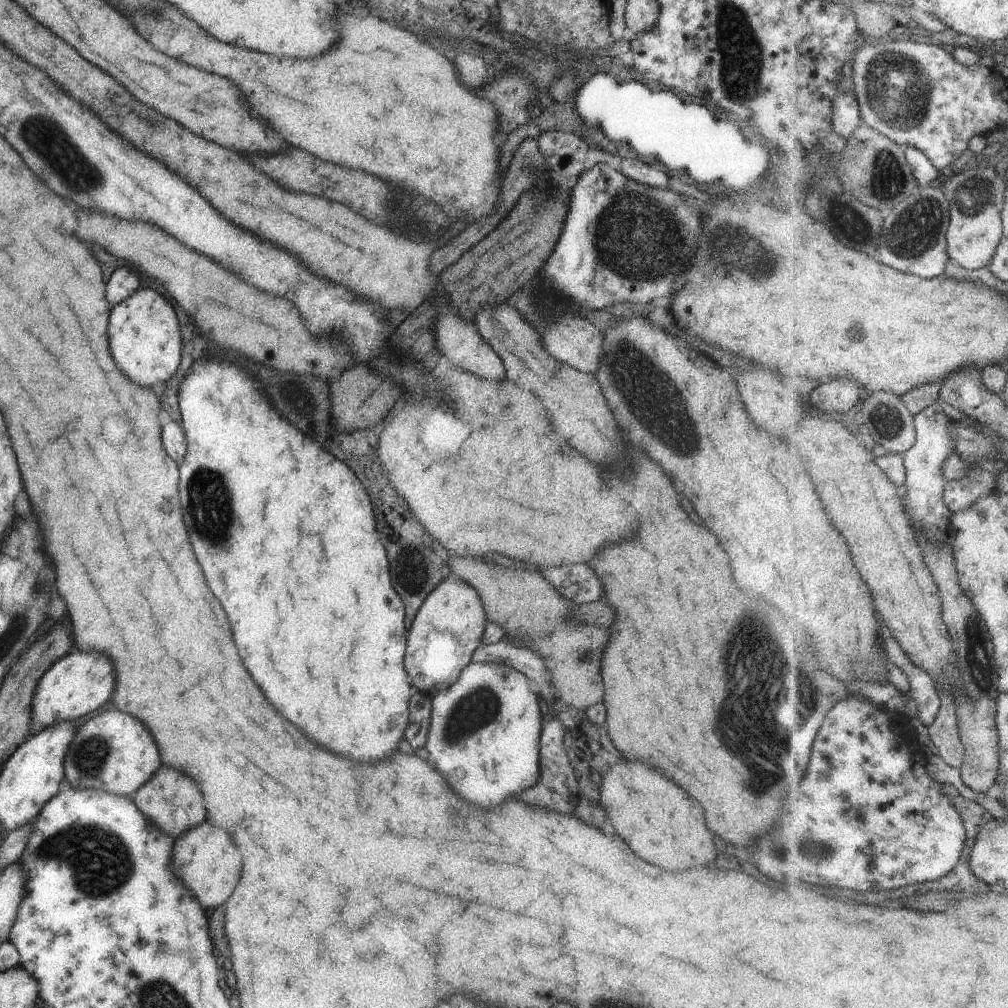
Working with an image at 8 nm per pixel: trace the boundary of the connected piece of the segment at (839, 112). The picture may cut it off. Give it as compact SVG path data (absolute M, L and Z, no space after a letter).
M852 86L850 92L841 92L839 98L834 100L834 132L845 140L849 140L857 128L863 125L862 114L858 98L853 94Z

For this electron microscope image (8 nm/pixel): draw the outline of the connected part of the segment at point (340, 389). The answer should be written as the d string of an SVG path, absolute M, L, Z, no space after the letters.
M365 366L347 368L341 374L341 378L337 382L333 382L329 388L331 418L333 418L331 422L339 432L351 432L357 428L373 426L375 422L379 422L387 414L389 406L393 406L393 402L397 402L399 396L401 396L399 386L393 384L389 378L375 376Z

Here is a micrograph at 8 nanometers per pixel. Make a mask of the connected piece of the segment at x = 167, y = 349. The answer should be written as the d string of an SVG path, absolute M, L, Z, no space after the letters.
M141 288L119 304L111 306L107 334L109 352L115 364L131 382L139 386L151 386L155 382L167 380L179 364L181 336L175 312L163 296L155 294L149 288Z

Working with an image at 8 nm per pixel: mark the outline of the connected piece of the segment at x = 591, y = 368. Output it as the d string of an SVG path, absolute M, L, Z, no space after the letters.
M563 314L539 336L544 349L561 364L569 364L591 374L597 370L602 336L589 322L583 322L583 318Z

